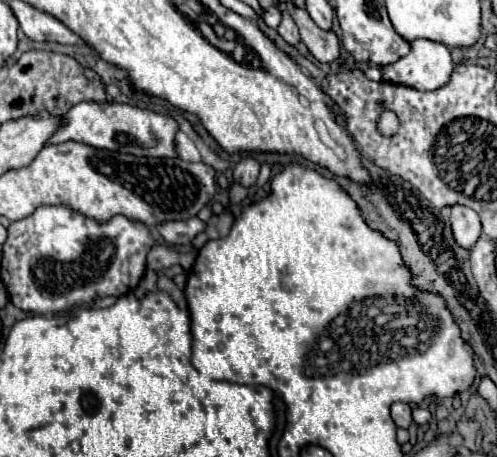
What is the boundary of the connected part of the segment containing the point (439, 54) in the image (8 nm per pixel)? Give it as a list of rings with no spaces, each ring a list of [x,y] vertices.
[[[415,39],[411,41],[409,55],[399,61],[381,67],[383,79],[389,83],[409,85],[421,91],[439,89],[449,81],[453,61],[449,49],[437,41]]]

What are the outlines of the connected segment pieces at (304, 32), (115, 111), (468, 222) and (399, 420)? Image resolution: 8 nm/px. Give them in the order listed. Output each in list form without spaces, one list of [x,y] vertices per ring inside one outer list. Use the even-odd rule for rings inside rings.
[[[279,1],[275,5],[281,13],[291,13],[291,19],[299,25],[299,33],[301,33],[301,39],[303,43],[307,45],[307,49],[311,51],[311,55],[319,61],[319,63],[331,63],[331,61],[337,61],[339,59],[339,39],[333,31],[323,31],[319,29],[309,13],[293,3],[283,3]]]
[[[79,103],[63,117],[61,127],[51,135],[47,143],[79,141],[97,149],[109,149],[119,153],[131,153],[141,157],[177,157],[175,151],[177,123],[171,117],[157,115],[147,109],[123,105],[123,103]]]
[[[455,205],[451,207],[451,229],[453,229],[455,243],[463,249],[471,249],[481,235],[479,215],[469,207]]]
[[[395,403],[395,405],[391,407],[391,415],[393,415],[393,419],[395,419],[395,423],[397,423],[399,427],[407,427],[407,425],[411,423],[409,405],[405,405],[405,403]]]

